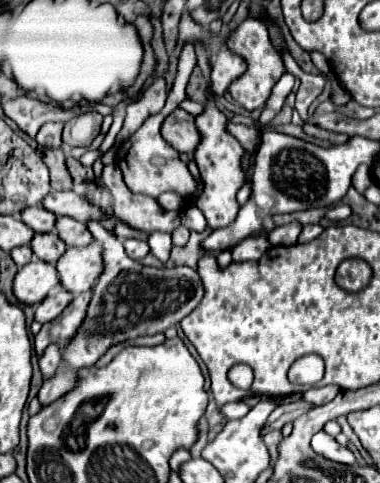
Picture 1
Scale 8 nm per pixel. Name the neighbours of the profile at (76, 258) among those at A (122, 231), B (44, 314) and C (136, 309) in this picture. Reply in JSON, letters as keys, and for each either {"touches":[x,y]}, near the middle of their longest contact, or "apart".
{"A":"apart","B":{"touches":[66,290]},"C":{"touches":[101,260]}}

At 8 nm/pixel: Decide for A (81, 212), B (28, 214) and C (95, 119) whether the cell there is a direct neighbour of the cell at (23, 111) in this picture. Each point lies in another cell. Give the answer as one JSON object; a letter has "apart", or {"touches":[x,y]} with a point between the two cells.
{"A":"apart","B":"apart","C":{"touches":[72,117]}}

